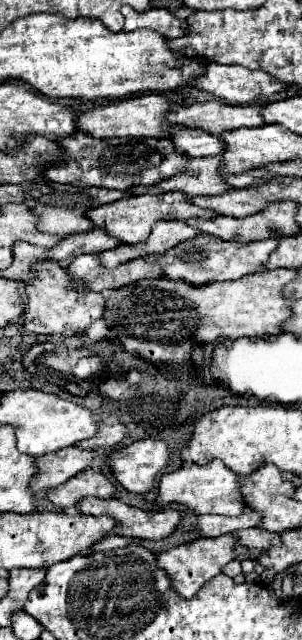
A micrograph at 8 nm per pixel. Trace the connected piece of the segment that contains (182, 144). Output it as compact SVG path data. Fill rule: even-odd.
M178 128L172 134L172 140L182 154L188 154L192 158L220 156L226 152L226 146L218 136L206 134L204 130L196 130L196 128L194 130L192 128Z

